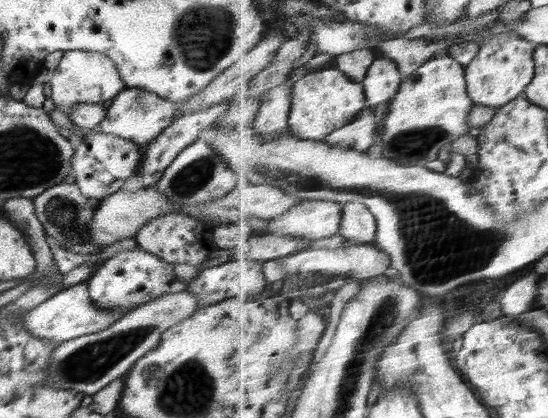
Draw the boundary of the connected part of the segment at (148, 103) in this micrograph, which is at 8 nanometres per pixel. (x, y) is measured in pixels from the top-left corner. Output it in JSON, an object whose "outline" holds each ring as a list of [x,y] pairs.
{"outline":[[[124,89],[118,95],[116,95],[109,106],[106,107],[106,116],[104,120],[100,122],[100,126],[91,130],[86,130],[82,127],[74,127],[74,124],[68,116],[55,109],[50,113],[50,119],[54,123],[54,126],[60,128],[80,129],[83,135],[92,135],[92,133],[108,133],[108,135],[116,135],[116,137],[122,137],[130,143],[136,143],[140,147],[146,147],[154,138],[158,137],[158,134],[162,133],[164,128],[168,127],[174,119],[177,117],[176,105],[171,102],[165,101],[156,95],[150,94],[148,91]]]}

